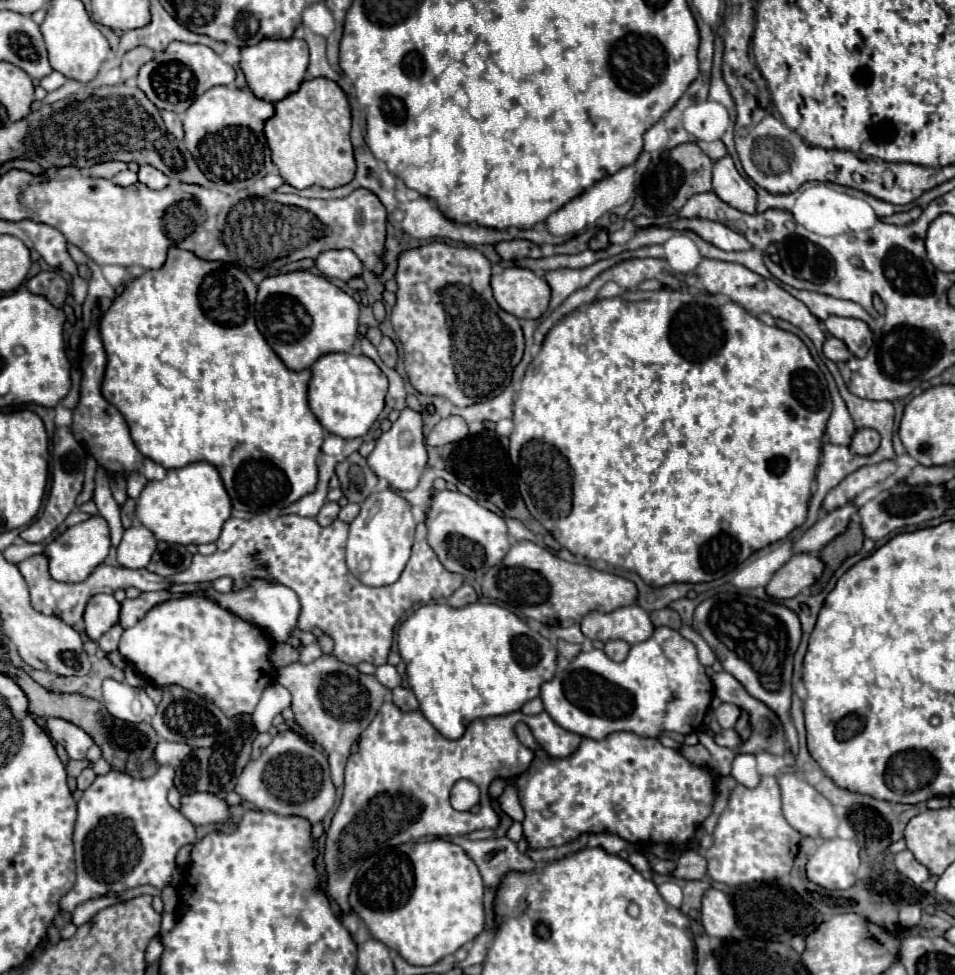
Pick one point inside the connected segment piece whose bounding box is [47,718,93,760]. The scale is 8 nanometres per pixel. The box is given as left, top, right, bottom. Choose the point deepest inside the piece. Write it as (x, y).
(72, 738)

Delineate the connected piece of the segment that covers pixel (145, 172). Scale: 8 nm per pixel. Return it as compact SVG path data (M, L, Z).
M149 164L139 166L139 172L137 174L139 174L139 182L145 184L145 186L149 186L151 190L163 190L171 182L169 176L165 176L163 172L159 172L157 168L153 168Z

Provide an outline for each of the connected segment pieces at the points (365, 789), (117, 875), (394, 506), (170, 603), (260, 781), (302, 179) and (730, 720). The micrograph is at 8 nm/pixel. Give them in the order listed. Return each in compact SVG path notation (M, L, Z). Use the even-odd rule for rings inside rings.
M391 700L383 702L375 720L359 738L359 750L349 756L343 798L327 830L327 888L343 912L349 910L347 896L357 870L383 840L387 846L397 846L423 836L467 836L475 830L499 826L501 820L491 804L489 784L495 778L521 776L535 758L535 752L515 736L517 722L529 724L539 750L545 750L553 758L571 756L581 742L577 734L559 728L547 712L535 716L525 716L523 712L489 716L475 720L463 738L447 740L419 710L403 712ZM413 768L423 768L423 772L415 772ZM461 778L475 782L481 790L481 810L477 814L459 812L449 802L449 792Z
M159 766L155 776L147 780L135 780L115 770L93 780L77 804L73 834L77 880L61 898L61 910L71 912L77 904L105 896L107 892L125 892L143 884L155 888L171 884L179 848L197 840L195 826L167 802L173 776L173 768Z
M393 490L375 492L361 504L361 514L351 522L347 540L347 568L365 586L389 586L399 580L415 538L411 506Z
M201 596L167 600L151 608L133 628L123 630L119 652L155 686L179 684L199 692L199 696L213 700L229 718L251 714L261 692L275 682L267 634Z
M291 730L279 732L259 758L247 762L233 790L261 810L279 812L281 816L297 814L311 820L311 824L323 820L335 804L335 786L329 776L327 756Z
M327 78L301 82L297 92L291 92L287 98L275 104L275 116L265 122L265 136L271 150L271 160L279 168L281 178L299 190L309 186L337 188L347 184L353 178L355 158L349 142L349 130L351 130L351 112L349 112L347 96L333 80Z
M721 704L715 710L715 718L721 724L721 728L733 728L739 716L741 716L741 712L739 712L739 708L735 708L735 704Z

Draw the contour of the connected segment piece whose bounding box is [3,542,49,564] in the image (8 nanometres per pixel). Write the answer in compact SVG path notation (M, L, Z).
M41 542L41 544L21 544L21 546L9 546L5 552L3 552L3 556L5 556L5 560L7 562L11 562L11 564L19 564L21 560L25 560L25 558L29 558L31 554L41 554L43 550L45 550L45 546L47 546L49 542Z

